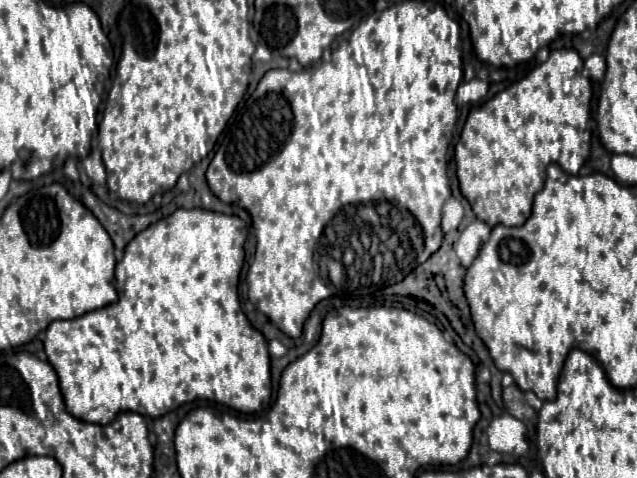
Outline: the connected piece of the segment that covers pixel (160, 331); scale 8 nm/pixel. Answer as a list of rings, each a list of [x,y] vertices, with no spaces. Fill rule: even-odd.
[[[201,208],[177,210],[169,218],[163,218],[157,224],[149,226],[147,230],[139,232],[127,244],[125,256],[117,264],[117,270],[115,270],[119,300],[115,304],[101,308],[101,310],[87,312],[75,320],[51,322],[49,328],[45,330],[45,342],[43,342],[45,354],[49,358],[49,364],[55,368],[55,372],[59,376],[59,386],[61,386],[67,410],[75,418],[79,418],[83,422],[91,422],[91,424],[111,424],[121,412],[135,412],[145,418],[159,418],[159,416],[165,416],[169,412],[177,410],[179,406],[183,406],[187,402],[195,402],[195,400],[217,402],[217,404],[223,404],[223,406],[237,410],[241,414],[267,412],[271,406],[271,372],[269,372],[271,358],[269,358],[269,350],[267,350],[267,340],[263,338],[263,334],[259,330],[255,330],[247,322],[245,314],[241,312],[239,298],[237,298],[239,272],[243,266],[243,258],[245,258],[245,252],[243,252],[245,240],[247,240],[247,226],[241,218],[225,216],[225,214],[217,214],[217,212],[209,212],[209,210],[201,210]]]

